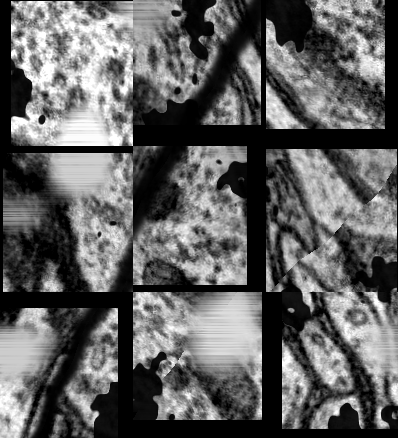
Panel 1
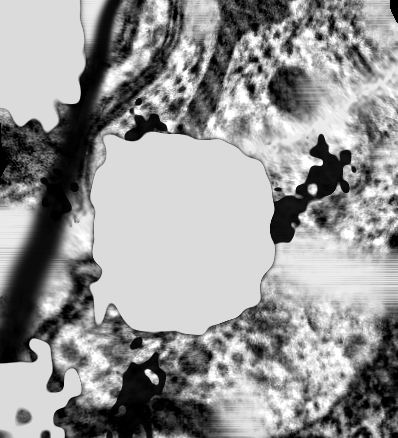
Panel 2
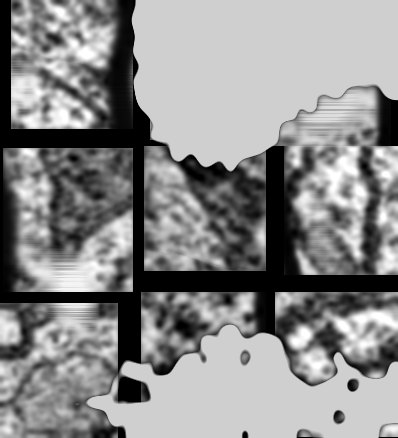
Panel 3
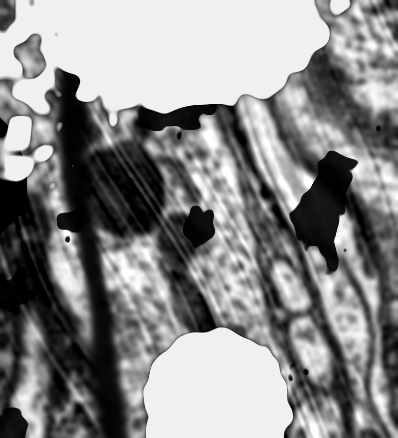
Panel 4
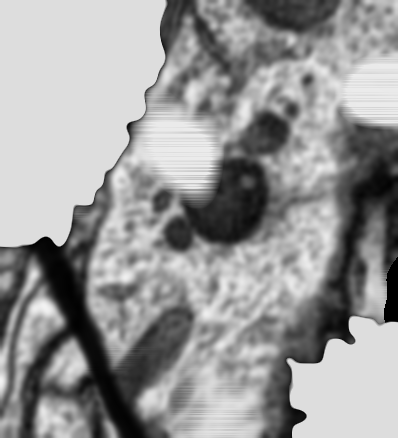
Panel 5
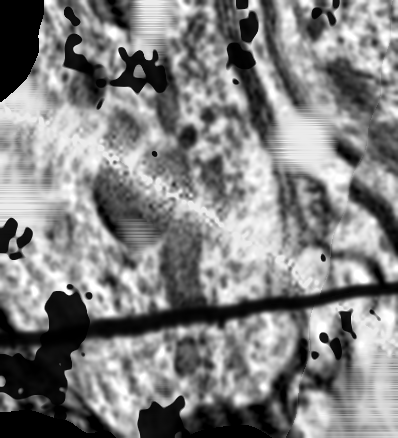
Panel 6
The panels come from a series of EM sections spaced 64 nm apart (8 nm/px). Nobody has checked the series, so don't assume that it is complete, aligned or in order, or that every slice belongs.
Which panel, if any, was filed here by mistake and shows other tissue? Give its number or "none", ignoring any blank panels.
3

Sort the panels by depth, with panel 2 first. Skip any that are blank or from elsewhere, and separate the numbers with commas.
2, 6, 4, 1, 5

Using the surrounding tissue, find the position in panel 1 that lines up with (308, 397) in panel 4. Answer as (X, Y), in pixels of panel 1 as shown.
(324, 395)

